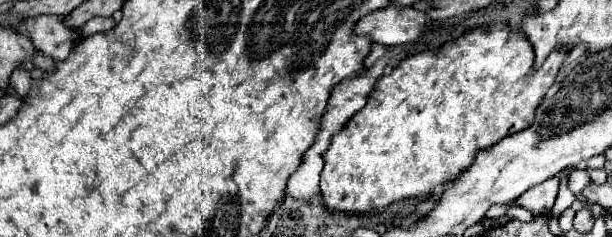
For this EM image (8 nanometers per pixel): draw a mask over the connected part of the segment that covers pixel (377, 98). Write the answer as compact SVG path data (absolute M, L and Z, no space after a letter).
M505 21L469 30L438 49L406 57L390 75L376 81L368 103L334 135L330 149L324 153L326 163L320 179L324 205L338 211L368 213L394 201L434 193L436 187L442 187L466 171L478 151L532 125L534 113L548 87L556 81L568 52L567 46L556 49L540 69L534 69L534 49L530 41Z

